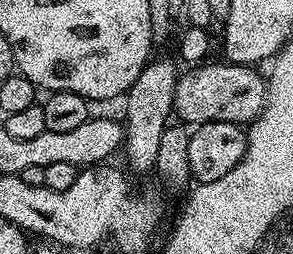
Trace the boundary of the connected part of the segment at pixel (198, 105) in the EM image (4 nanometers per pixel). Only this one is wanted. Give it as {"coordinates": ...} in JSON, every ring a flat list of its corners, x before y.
{"coordinates":[[208,64,189,68,184,71,188,73,179,74,172,104,175,116,192,127,211,121,234,121,244,127,255,121,257,115,264,110,265,78,259,77,257,70,250,65]]}

